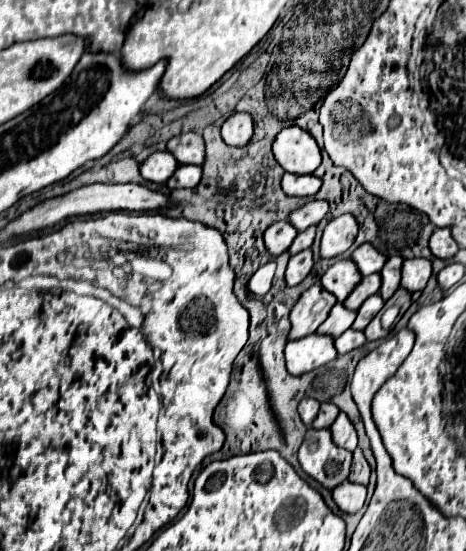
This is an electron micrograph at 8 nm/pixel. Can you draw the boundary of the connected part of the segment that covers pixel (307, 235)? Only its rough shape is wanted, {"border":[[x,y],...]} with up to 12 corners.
{"border":[[315,227],[301,231],[291,243],[289,253],[295,255],[309,249],[315,239]]}

